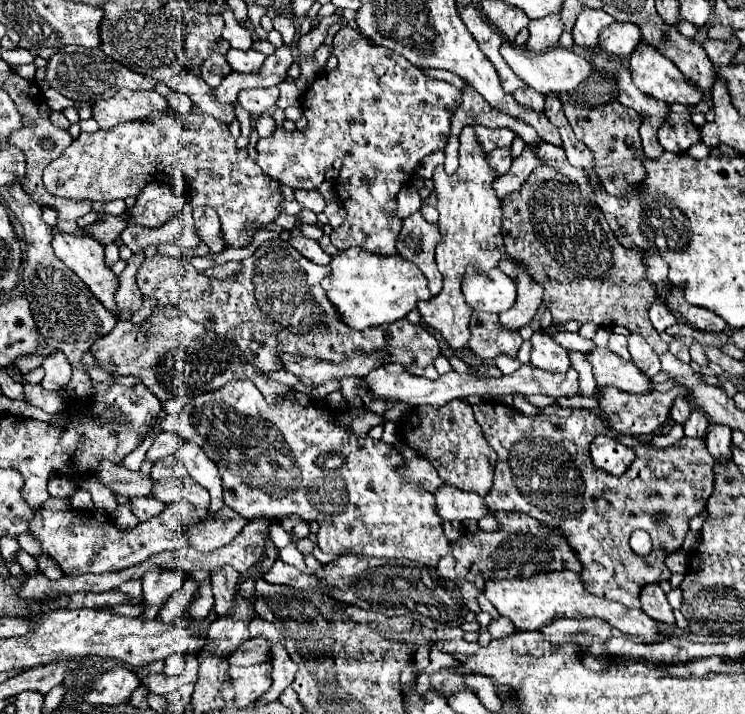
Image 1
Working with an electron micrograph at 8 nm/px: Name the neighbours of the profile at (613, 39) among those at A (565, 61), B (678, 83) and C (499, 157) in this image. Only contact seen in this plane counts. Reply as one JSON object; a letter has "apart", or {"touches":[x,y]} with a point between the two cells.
{"A":"apart","B":{"touches":[634,49]},"C":"apart"}

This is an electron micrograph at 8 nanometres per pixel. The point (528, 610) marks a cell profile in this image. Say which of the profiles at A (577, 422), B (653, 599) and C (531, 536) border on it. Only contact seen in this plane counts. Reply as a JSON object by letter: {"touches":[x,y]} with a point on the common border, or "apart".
{"A":{"touches":[604,597]},"B":{"touches":[648,616]},"C":{"touches":[528,575]}}

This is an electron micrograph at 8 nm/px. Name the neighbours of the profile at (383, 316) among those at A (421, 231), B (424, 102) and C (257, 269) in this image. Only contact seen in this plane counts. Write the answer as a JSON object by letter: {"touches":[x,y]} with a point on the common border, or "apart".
{"A":{"touches":[419,272]},"B":{"touches":[368,251]},"C":{"touches":[334,305]}}

